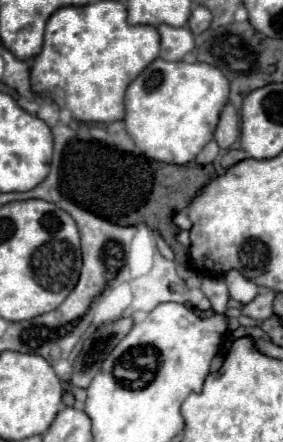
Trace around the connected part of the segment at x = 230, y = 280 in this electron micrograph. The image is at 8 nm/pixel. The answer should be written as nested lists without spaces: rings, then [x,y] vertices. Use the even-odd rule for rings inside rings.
[[[230,270],[226,276],[226,286],[228,286],[228,292],[230,292],[230,298],[242,302],[242,304],[248,304],[252,302],[256,296],[258,296],[258,286],[250,280],[246,280],[240,272],[236,270]]]

